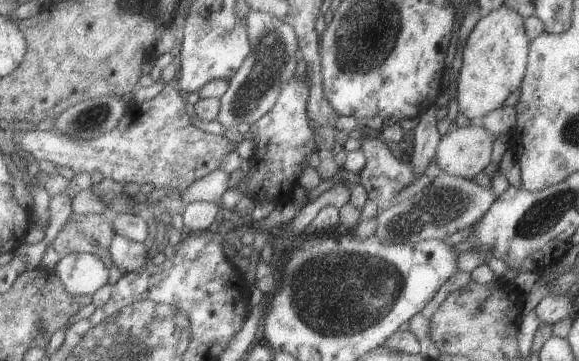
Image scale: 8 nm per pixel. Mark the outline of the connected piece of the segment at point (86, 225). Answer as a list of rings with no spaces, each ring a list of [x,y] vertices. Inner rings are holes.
[[[72,213],[51,246],[61,258],[72,253],[92,253],[112,268],[115,264],[111,253],[114,235],[115,225],[106,214]]]

